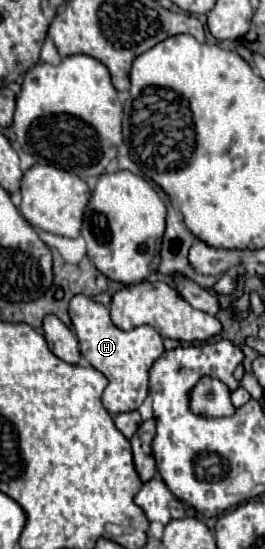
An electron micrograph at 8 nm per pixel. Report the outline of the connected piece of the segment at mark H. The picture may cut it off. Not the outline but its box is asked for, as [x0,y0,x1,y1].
[69,294,165,414]

